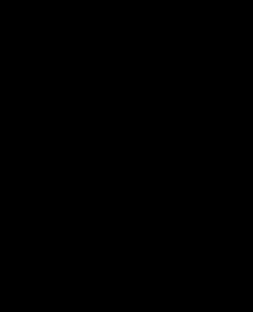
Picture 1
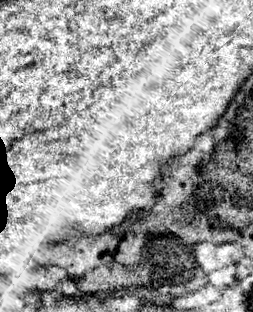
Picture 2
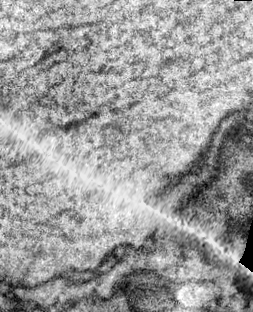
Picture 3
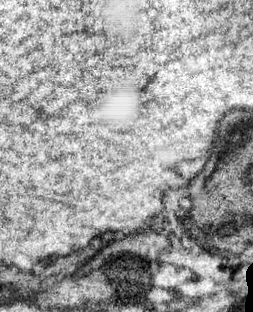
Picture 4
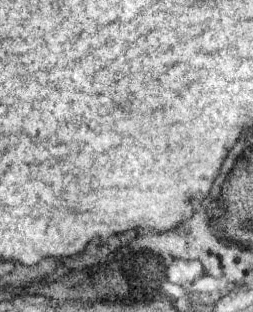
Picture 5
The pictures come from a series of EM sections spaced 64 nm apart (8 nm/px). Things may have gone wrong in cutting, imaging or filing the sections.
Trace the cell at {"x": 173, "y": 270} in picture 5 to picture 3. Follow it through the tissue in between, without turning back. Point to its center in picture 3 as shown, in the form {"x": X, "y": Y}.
{"x": 188, "y": 295}

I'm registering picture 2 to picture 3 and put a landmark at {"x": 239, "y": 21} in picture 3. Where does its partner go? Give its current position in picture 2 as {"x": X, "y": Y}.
{"x": 249, "y": 3}

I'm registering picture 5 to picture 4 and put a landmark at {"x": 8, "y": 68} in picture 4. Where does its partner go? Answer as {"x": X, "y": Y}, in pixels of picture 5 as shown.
{"x": 17, "y": 72}

